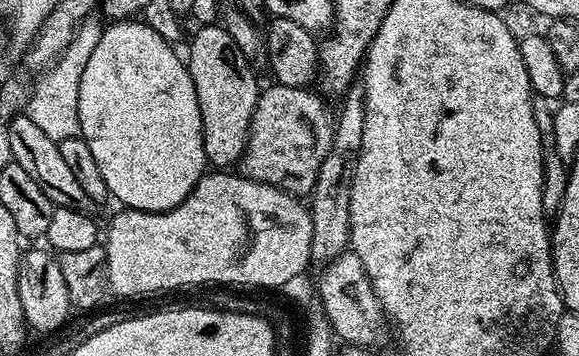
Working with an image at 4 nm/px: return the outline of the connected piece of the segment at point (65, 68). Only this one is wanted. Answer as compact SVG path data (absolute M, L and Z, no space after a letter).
M91 17L81 23L74 39L66 46L66 54L61 56L45 72L46 75L38 84L33 84L32 98L28 104L28 114L48 137L57 139L77 139L80 135L80 77L84 77L84 65L88 65L88 57L92 57L92 49L96 49L96 41L100 41L104 30L97 18Z

